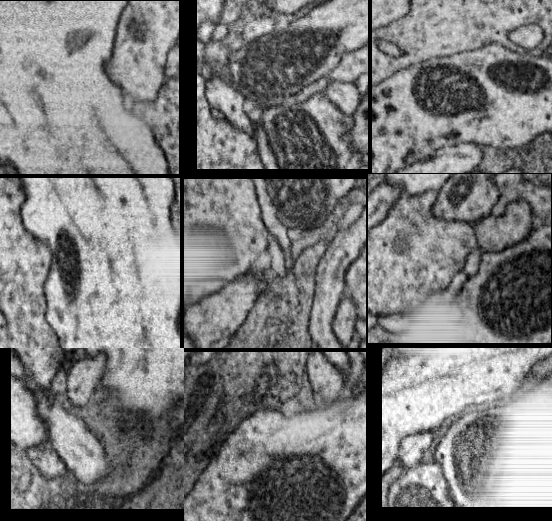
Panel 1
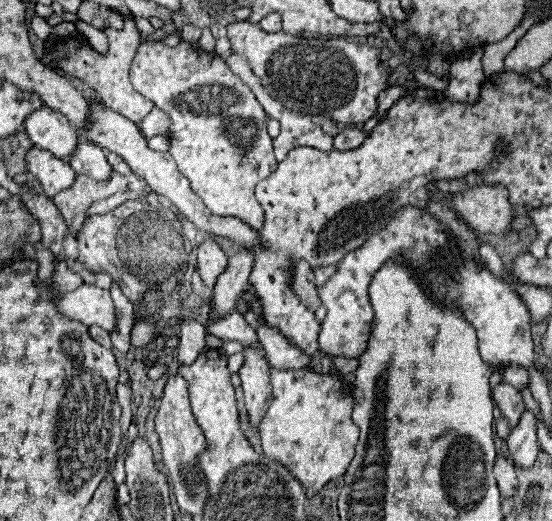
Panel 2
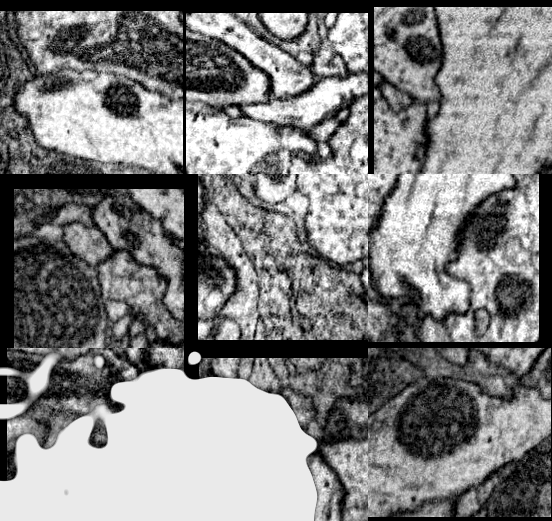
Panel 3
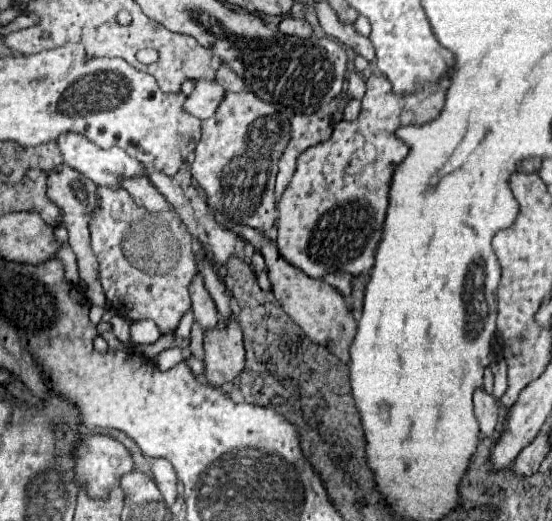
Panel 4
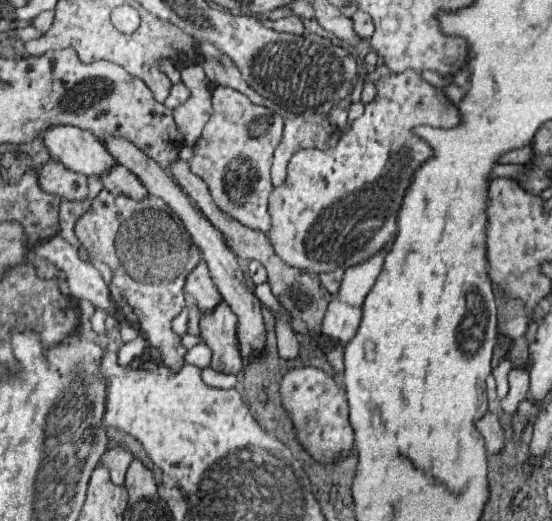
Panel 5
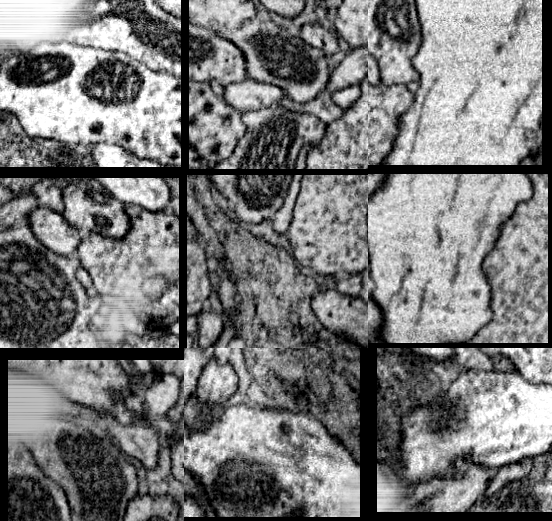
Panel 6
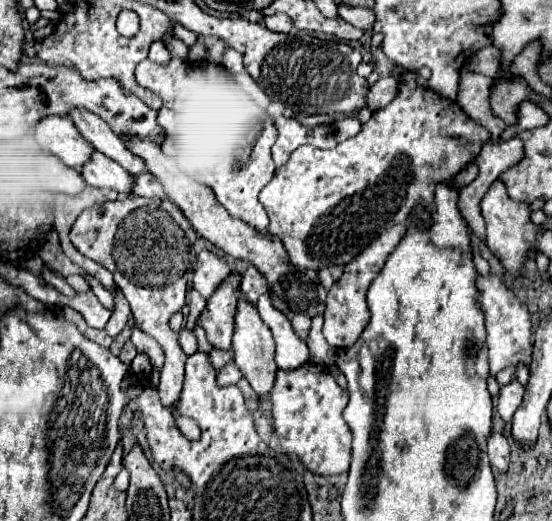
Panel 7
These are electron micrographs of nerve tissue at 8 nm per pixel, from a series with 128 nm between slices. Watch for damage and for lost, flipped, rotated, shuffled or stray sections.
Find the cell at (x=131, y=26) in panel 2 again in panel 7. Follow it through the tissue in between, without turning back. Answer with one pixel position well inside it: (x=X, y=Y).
(x=87, y=40)

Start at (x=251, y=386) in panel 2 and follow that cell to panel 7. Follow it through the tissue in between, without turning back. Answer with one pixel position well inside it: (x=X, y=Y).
(x=255, y=349)

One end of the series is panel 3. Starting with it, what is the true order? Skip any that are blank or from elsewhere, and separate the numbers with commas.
3, 6, 1, 4, 5, 7, 2

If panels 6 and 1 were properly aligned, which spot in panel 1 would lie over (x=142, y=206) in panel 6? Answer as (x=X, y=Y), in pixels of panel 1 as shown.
(x=402, y=197)

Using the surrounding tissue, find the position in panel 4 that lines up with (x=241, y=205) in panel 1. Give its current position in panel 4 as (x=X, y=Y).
(x=308, y=201)

